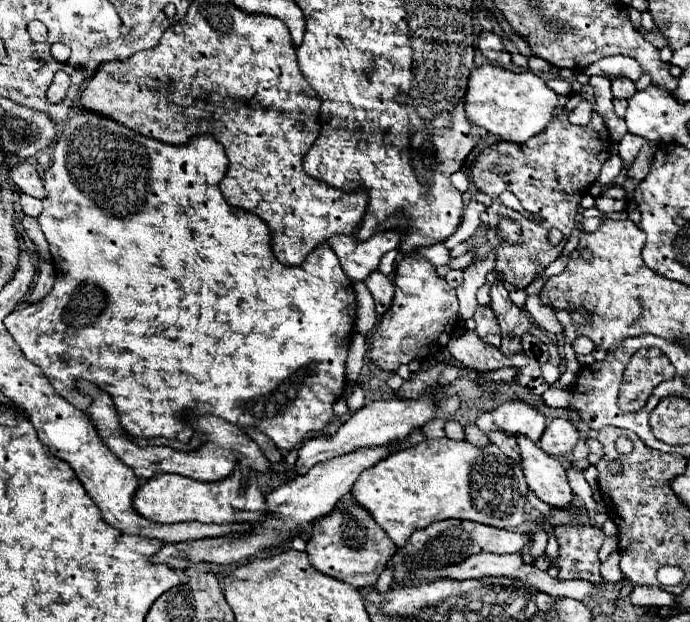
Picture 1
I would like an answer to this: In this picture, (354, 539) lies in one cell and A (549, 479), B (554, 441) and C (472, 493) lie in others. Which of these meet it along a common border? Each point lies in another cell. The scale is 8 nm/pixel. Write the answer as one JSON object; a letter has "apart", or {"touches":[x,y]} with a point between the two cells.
{"A":"apart","B":"apart","C":{"touches":[374,520]}}

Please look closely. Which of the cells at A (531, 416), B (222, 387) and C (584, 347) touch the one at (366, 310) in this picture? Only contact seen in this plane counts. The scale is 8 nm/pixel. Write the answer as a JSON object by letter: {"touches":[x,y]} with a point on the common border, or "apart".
{"A":"apart","B":{"touches":[356,305]},"C":"apart"}

